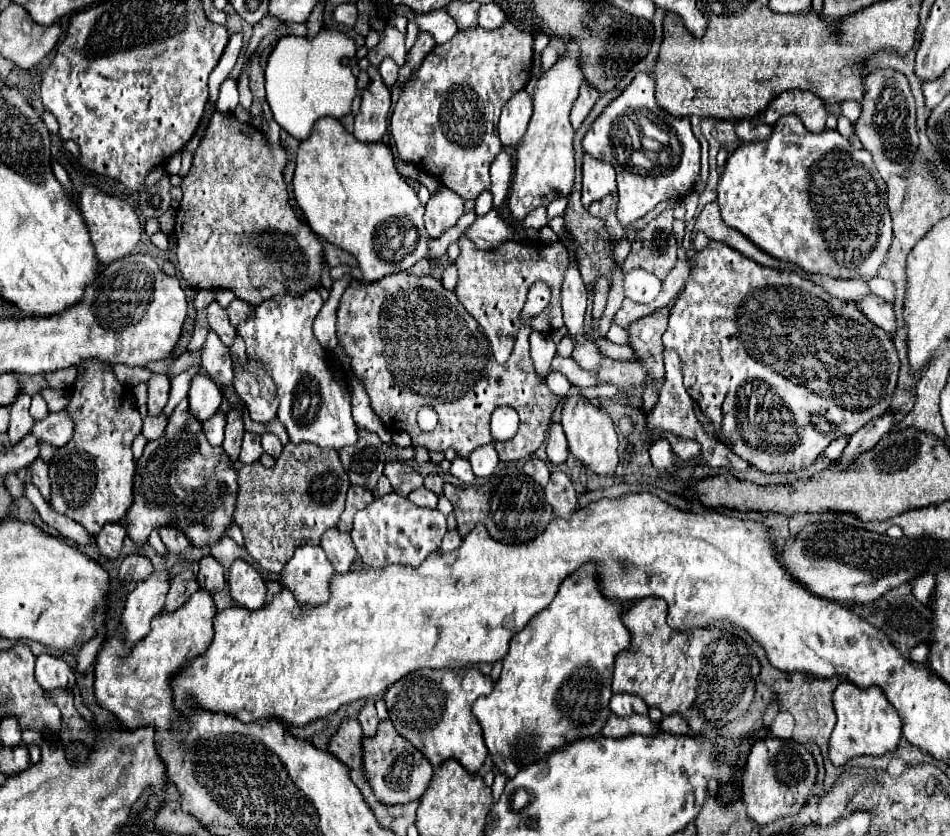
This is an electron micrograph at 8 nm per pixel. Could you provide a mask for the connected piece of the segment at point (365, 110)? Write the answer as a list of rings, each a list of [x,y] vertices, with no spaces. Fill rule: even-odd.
[[[369,67],[369,85],[363,91],[359,113],[355,115],[355,137],[359,141],[371,143],[381,141],[387,131],[387,115],[391,109],[389,87],[383,85],[377,67]]]

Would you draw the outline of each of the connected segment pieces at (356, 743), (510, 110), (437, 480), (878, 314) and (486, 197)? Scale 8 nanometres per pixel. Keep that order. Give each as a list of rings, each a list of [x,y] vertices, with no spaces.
[[[345,717],[339,729],[331,735],[327,751],[333,753],[349,769],[361,769],[361,739],[363,731],[357,719]]]
[[[521,89],[507,101],[507,105],[501,111],[501,119],[497,127],[503,145],[517,145],[521,141],[521,137],[527,131],[531,113],[533,113],[533,101],[527,95],[527,91]]]
[[[429,475],[429,477],[425,477],[423,485],[425,485],[425,489],[433,491],[435,495],[443,495],[443,479],[441,479],[439,475]]]
[[[867,295],[857,301],[857,309],[877,327],[881,327],[885,333],[895,331],[895,315],[891,303],[877,295]]]
[[[483,191],[479,197],[477,197],[477,203],[475,203],[475,211],[477,215],[485,215],[487,211],[491,211],[493,207],[493,199],[491,199],[491,191]]]

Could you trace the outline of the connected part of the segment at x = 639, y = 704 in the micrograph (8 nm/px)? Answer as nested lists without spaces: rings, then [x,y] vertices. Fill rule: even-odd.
[[[613,695],[609,707],[619,717],[627,717],[627,715],[633,715],[633,713],[647,715],[647,709],[649,709],[645,705],[645,701],[637,695]]]

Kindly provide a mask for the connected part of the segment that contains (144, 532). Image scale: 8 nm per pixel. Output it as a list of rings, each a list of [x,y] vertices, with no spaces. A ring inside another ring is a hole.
[[[183,399],[175,411],[169,417],[165,433],[157,441],[149,441],[145,445],[143,457],[137,459],[137,469],[133,477],[133,505],[129,507],[125,521],[127,521],[127,535],[131,541],[141,549],[145,541],[149,539],[151,531],[157,527],[173,525],[177,531],[183,531],[187,539],[195,547],[213,547],[221,541],[221,537],[227,533],[229,525],[233,523],[233,511],[235,501],[239,495],[239,483],[237,483],[237,467],[231,465],[231,459],[227,459],[227,453],[223,449],[219,451],[219,463],[215,465],[213,473],[209,477],[203,477],[203,487],[199,489],[185,489],[177,481],[177,459],[181,457],[181,445],[185,437],[201,437],[201,421],[197,421],[193,415],[189,415],[189,401]],[[157,445],[169,447],[165,451],[155,451]]]

